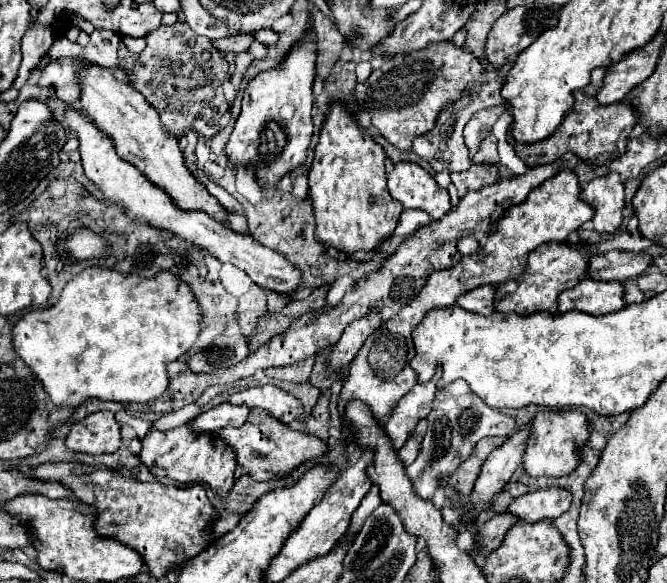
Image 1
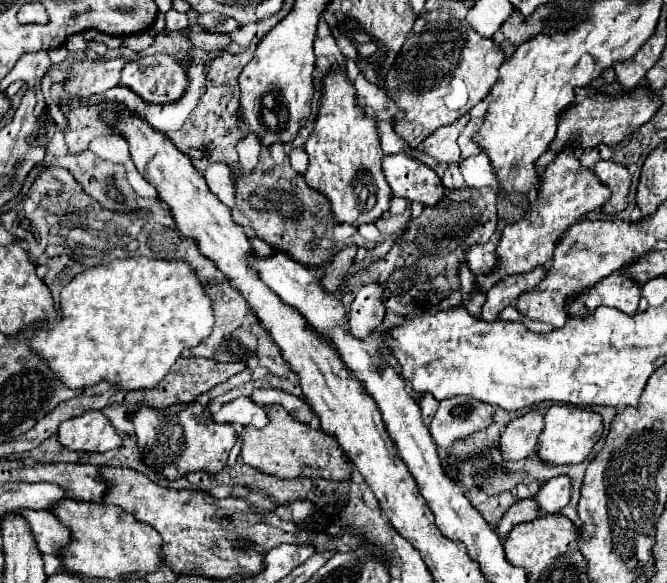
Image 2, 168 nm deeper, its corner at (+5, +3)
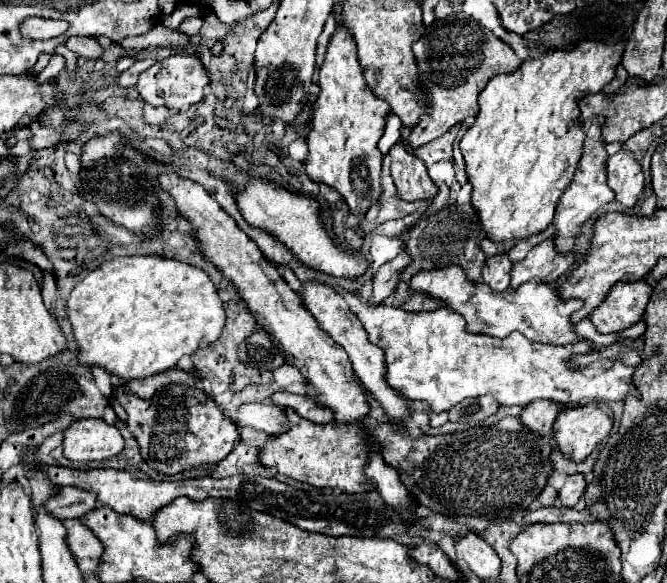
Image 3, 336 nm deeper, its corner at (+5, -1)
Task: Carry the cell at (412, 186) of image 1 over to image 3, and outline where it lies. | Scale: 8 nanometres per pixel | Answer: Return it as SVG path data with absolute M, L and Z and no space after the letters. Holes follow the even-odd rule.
M397 142L391 150L391 176L397 186L399 198L413 200L433 200L437 196L437 186L427 174L427 168L417 156L409 154L401 142Z

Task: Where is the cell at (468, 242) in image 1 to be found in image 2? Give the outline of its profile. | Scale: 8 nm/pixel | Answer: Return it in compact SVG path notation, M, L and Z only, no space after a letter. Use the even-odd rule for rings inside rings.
M487 242L487 244L477 244L471 246L466 252L469 270L477 276L477 274L487 274L495 268L497 258L495 258L495 242Z

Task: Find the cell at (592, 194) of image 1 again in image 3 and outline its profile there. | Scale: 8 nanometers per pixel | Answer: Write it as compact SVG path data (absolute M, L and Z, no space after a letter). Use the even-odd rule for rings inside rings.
M619 150L617 154L609 156L609 160L607 160L607 184L615 192L615 202L619 202L621 206L633 208L637 204L639 196L643 194L645 178L643 178L643 170L641 170L639 162L633 160L633 154L629 154L625 150Z

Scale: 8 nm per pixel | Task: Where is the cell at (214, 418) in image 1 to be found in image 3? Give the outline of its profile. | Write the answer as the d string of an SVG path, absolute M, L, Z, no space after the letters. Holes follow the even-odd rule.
M271 402L243 404L237 408L237 412L231 418L237 426L255 426L257 430L267 432L269 436L281 434L285 432L285 428L289 428L285 412Z

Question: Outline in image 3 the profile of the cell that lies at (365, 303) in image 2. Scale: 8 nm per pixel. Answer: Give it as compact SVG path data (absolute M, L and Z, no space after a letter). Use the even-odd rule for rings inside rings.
M401 252L395 260L383 264L379 272L373 276L373 296L369 298L369 304L381 304L389 294L393 294L393 288L399 280L399 274L409 264L409 256Z

